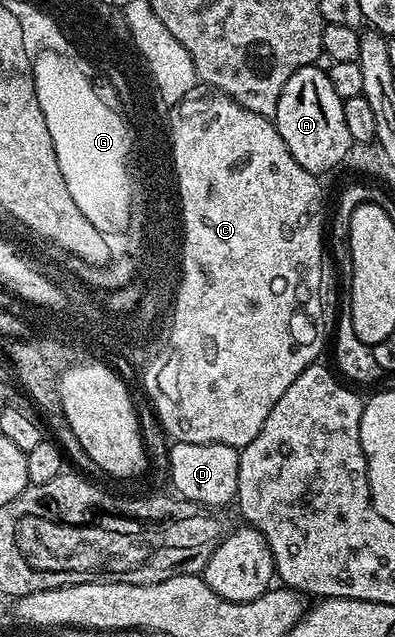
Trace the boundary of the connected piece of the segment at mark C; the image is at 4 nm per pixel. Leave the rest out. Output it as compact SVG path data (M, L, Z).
M202 84L189 90L176 102L168 117L171 142L177 146L178 173L181 174L181 194L186 210L186 286L182 288L178 304L174 357L152 374L144 393L162 429L174 442L228 444L241 448L256 440L256 432L264 428L264 420L268 420L268 412L276 408L276 400L288 392L292 380L296 380L304 368L319 361L318 353L328 342L326 318L322 315L322 186L318 183L321 181L296 164L292 152L288 152L288 144L284 144L271 119L244 108L235 98L215 90L213 86Z

